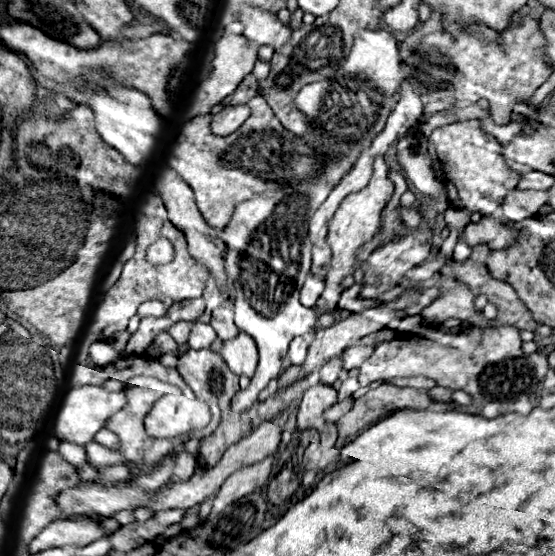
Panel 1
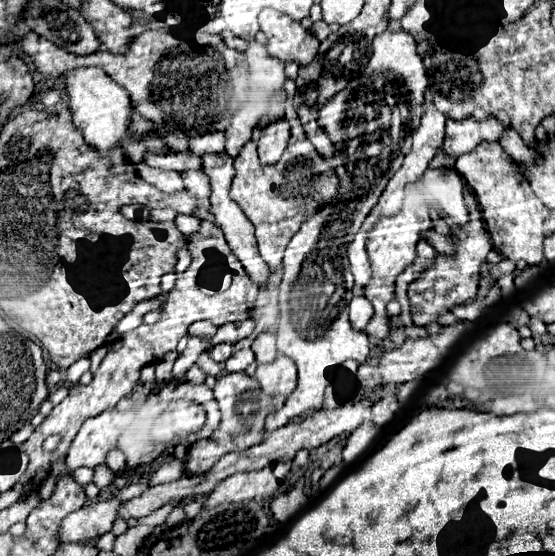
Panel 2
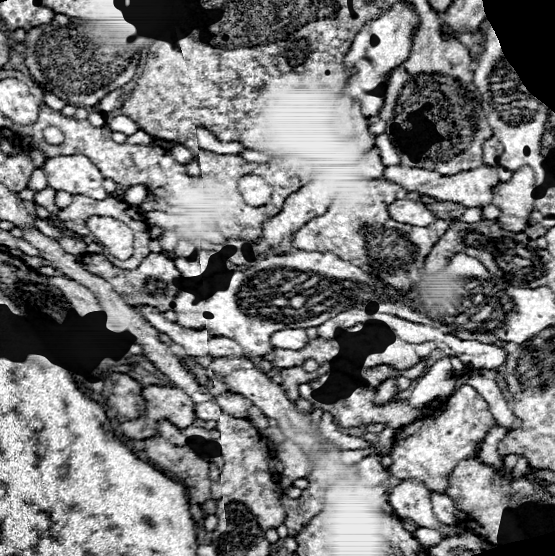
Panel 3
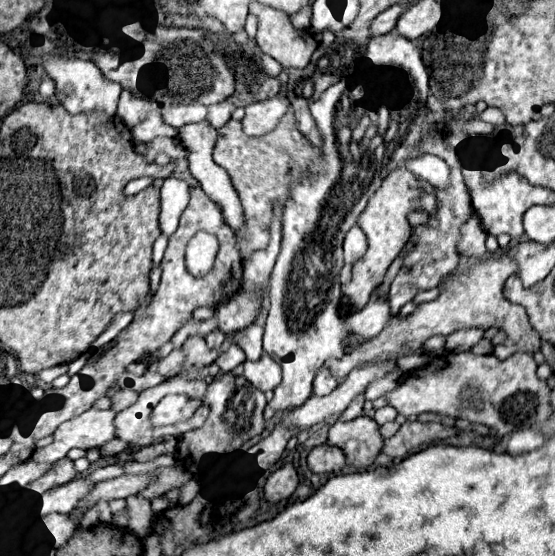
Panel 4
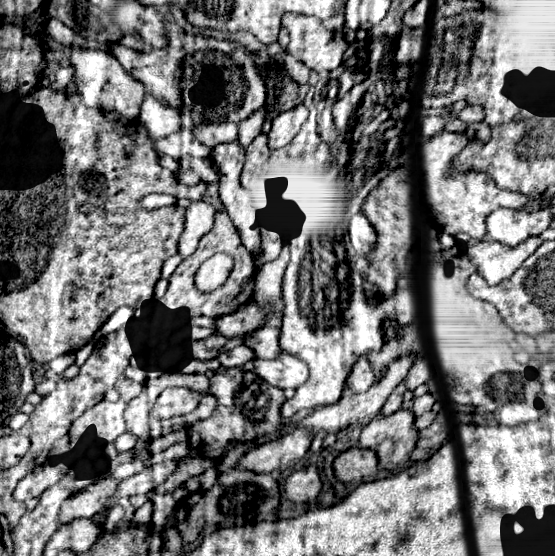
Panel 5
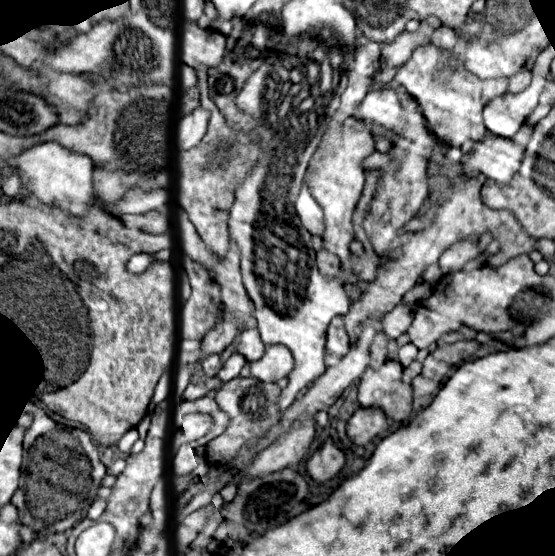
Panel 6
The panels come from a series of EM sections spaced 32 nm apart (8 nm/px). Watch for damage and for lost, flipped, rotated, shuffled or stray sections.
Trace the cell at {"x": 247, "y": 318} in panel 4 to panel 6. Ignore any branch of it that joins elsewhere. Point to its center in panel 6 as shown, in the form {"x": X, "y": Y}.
{"x": 216, "y": 341}

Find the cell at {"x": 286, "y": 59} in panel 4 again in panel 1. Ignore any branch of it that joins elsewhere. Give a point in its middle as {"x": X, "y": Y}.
{"x": 261, "y": 28}

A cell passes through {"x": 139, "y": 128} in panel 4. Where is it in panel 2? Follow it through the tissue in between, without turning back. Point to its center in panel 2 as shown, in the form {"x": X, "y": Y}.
{"x": 172, "y": 161}

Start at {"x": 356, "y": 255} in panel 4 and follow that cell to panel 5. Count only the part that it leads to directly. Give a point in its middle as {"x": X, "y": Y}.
{"x": 362, "y": 232}

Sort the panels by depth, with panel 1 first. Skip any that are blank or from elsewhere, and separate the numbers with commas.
1, 3, 2, 6, 5, 4

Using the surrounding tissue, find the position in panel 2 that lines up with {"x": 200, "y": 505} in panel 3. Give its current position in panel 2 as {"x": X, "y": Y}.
{"x": 450, "y": 398}

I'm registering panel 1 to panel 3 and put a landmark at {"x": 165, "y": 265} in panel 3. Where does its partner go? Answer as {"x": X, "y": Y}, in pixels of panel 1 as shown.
{"x": 195, "y": 360}

